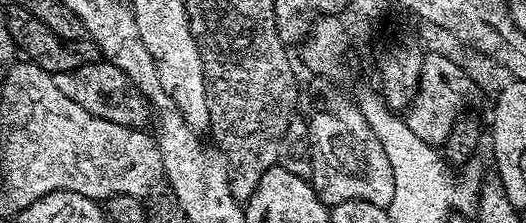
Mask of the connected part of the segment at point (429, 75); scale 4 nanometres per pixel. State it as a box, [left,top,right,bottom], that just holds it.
[404,52,478,146]

